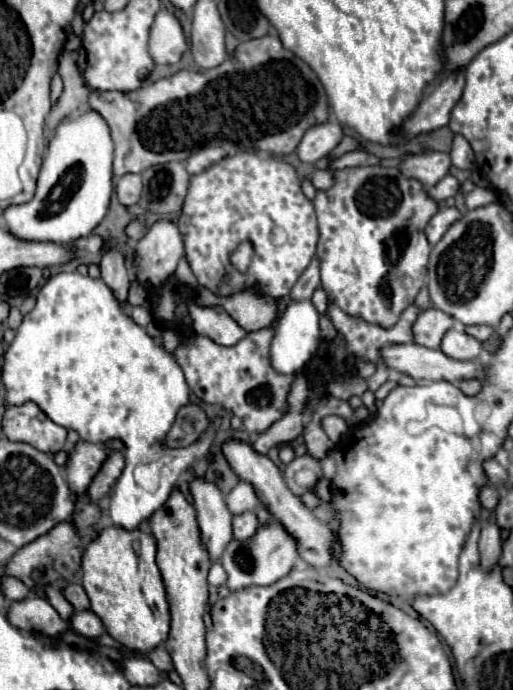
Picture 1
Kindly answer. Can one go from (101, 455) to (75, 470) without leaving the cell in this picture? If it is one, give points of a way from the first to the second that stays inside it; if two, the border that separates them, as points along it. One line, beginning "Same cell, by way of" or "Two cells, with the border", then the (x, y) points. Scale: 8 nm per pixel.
Same cell, by way of (89, 452)

